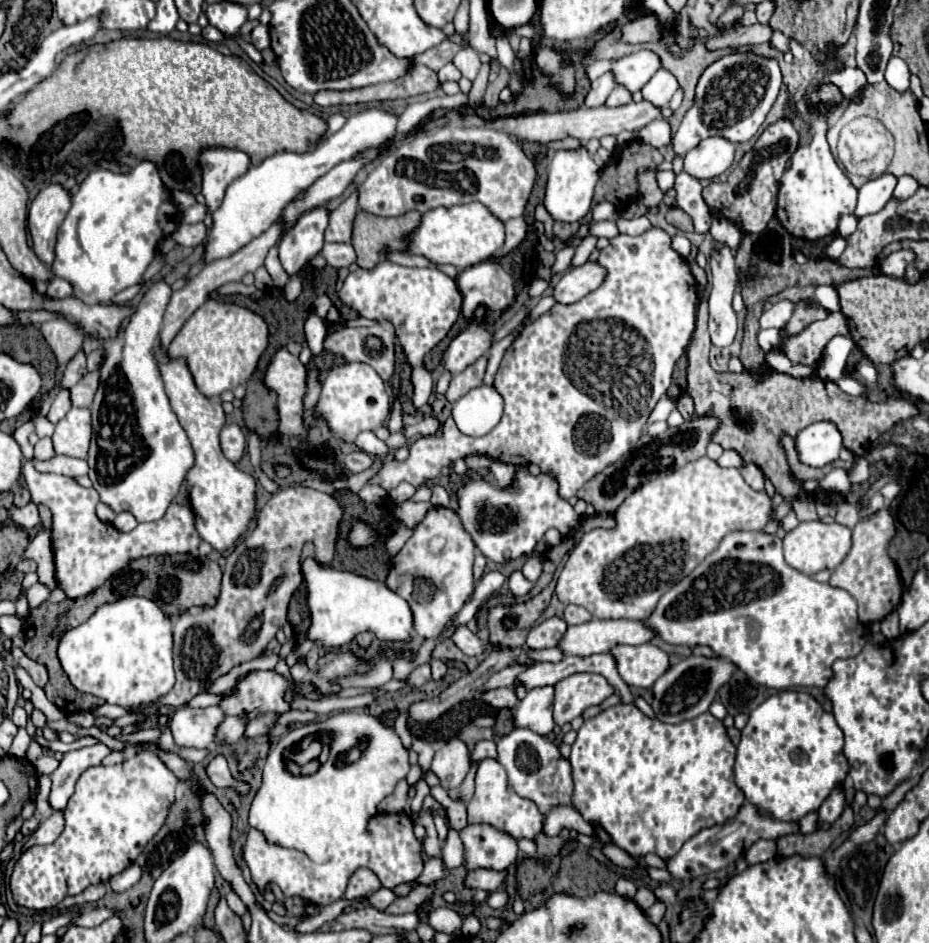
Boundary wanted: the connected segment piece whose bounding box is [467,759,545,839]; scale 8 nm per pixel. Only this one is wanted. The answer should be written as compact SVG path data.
M483 759L475 773L475 795L467 803L467 817L469 823L489 823L501 831L507 831L513 839L533 839L543 829L541 811L537 811L535 803L529 803L529 799L521 799L517 793L511 793L507 789L507 775L505 769L497 759Z

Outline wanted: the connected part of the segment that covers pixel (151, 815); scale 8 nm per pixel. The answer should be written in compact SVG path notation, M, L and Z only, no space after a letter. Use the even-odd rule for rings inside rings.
M137 753L131 759L123 761L121 765L111 767L91 767L81 775L77 781L75 793L71 795L65 807L65 831L61 837L51 845L31 847L27 849L21 859L15 863L11 875L11 891L19 905L29 909L49 909L55 907L63 897L81 893L87 885L93 883L107 883L113 875L121 873L127 865L131 865L145 845L159 833L163 827L169 807L175 801L175 787L179 779L177 775L159 759L157 753Z

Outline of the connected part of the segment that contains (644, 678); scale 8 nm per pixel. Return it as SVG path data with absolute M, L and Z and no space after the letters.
M651 643L617 645L609 649L609 655L613 655L621 679L635 687L651 687L669 669L667 653Z

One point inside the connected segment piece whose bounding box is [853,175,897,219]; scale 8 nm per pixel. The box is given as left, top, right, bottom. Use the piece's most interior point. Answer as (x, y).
(873, 196)

